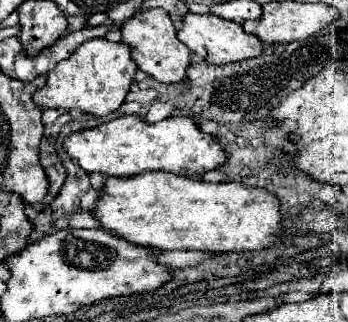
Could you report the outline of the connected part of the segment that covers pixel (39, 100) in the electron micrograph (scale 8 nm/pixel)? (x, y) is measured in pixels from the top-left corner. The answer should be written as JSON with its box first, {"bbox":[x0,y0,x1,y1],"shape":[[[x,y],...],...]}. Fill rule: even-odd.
{"bbox":[32,39,136,115],"shape":[[[92,39],[82,43],[68,59],[60,61],[48,75],[46,85],[32,95],[32,101],[40,109],[62,107],[80,109],[90,115],[108,115],[116,111],[134,81],[136,63],[130,57],[130,47],[126,43],[110,43],[106,39]]]}

